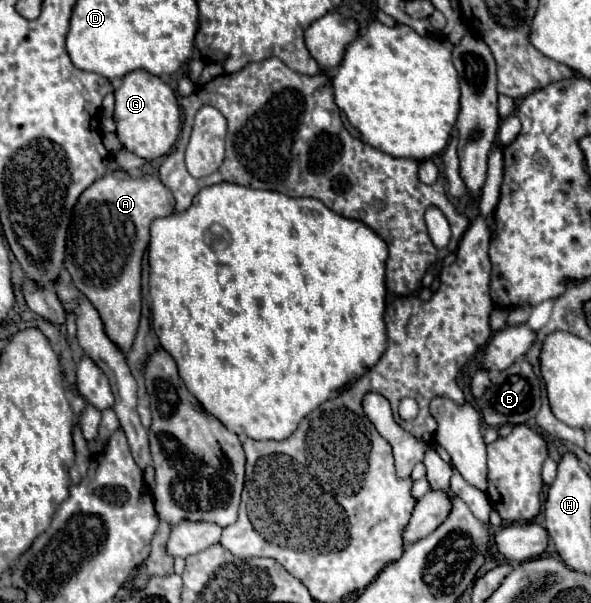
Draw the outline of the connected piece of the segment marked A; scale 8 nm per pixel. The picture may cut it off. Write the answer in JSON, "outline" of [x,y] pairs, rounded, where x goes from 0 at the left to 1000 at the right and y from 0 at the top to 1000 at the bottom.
{"outline":[[[181,285],[168,299],[161,299],[130,332],[124,345],[120,375],[113,381],[110,401],[110,431],[107,444],[117,451],[127,478],[164,511],[174,544],[181,544],[181,557],[201,570],[201,580],[215,587],[222,580],[225,561],[232,554],[235,524],[239,524],[239,431],[242,418],[252,405],[252,371],[262,362],[283,358],[293,352],[296,332],[286,312],[279,312],[259,292],[239,295],[198,295],[195,289]]]}

